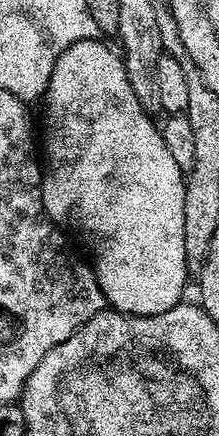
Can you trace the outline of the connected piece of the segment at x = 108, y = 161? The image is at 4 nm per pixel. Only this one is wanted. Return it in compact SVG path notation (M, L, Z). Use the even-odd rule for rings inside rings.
M103 39L83 40L74 42L58 58L54 70L50 74L48 91L43 97L44 104L44 132L42 128L42 179L40 193L44 203L44 213L50 217L52 223L69 233L77 232L84 239L86 247L92 251L92 271L96 273L96 281L102 290L107 307L126 316L153 316L170 310L175 304L181 303L184 283L188 280L190 269L186 258L186 234L182 229L186 222L184 213L184 186L186 172L174 162L173 155L166 148L163 134L158 124L144 113L140 100L136 97L137 89L130 82L124 69L121 53L115 47L107 48Z

